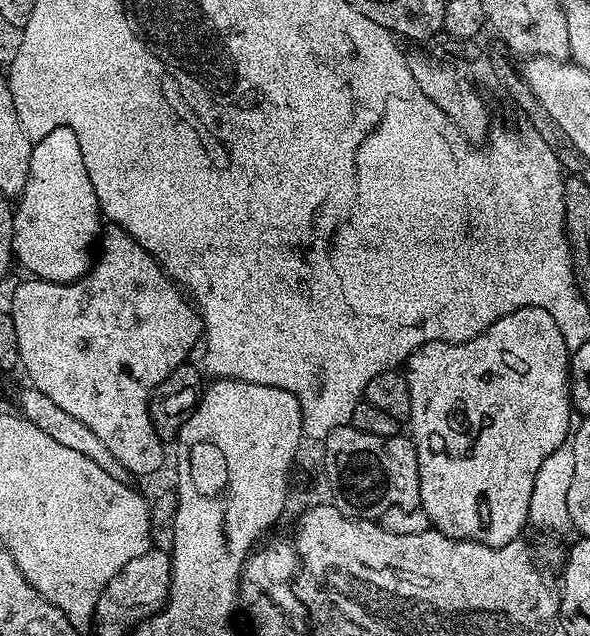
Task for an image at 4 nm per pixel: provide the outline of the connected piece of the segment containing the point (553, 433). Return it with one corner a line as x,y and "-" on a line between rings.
525,307
508,313
508,317
500,317
500,321
488,325
484,333
480,333
475,339
468,340
467,343
432,341
420,345
406,358
404,374
408,381
408,393
412,393
412,409
408,426
410,426
409,434
412,436
412,442
418,454
420,506
424,509
424,513
428,513
433,530
453,539
467,539
489,547
508,545
523,534
522,530
528,527
530,518
532,485
536,482
536,473
540,473
540,465
544,465
544,457
548,457
548,453
564,446
572,431
572,423
570,427
570,415
572,416
570,353
570,348
564,345
564,336
561,335
556,321
552,321
550,314
539,307

